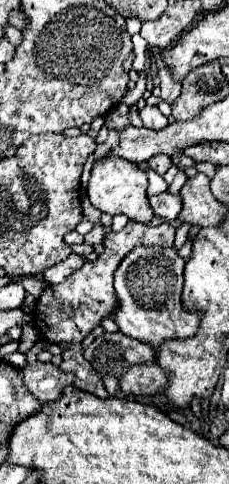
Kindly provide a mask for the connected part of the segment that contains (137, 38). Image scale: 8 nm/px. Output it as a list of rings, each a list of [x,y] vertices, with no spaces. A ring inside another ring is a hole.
[[[139,33],[132,35],[131,39],[133,43],[133,52],[135,54],[132,67],[134,70],[139,72],[139,69],[145,67],[144,63],[146,62],[146,50],[148,44],[146,40],[143,39]]]

